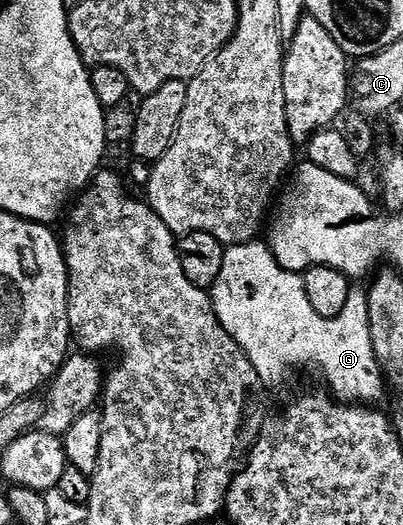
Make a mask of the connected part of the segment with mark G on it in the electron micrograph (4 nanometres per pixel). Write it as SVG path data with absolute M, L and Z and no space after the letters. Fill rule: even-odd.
M262 240L246 241L240 245L229 245L225 248L225 263L221 263L221 275L217 275L217 283L209 292L215 308L217 319L229 335L249 355L249 363L257 367L257 375L261 375L263 384L271 387L279 385L287 377L290 369L299 369L302 365L312 365L323 372L332 394L344 403L379 403L385 394L383 372L375 358L373 339L369 335L369 303L367 294L359 287L352 288L349 303L345 303L345 311L336 317L322 317L313 311L313 303L309 303L309 295L305 295L305 283L300 274L289 271L277 263L270 244Z

